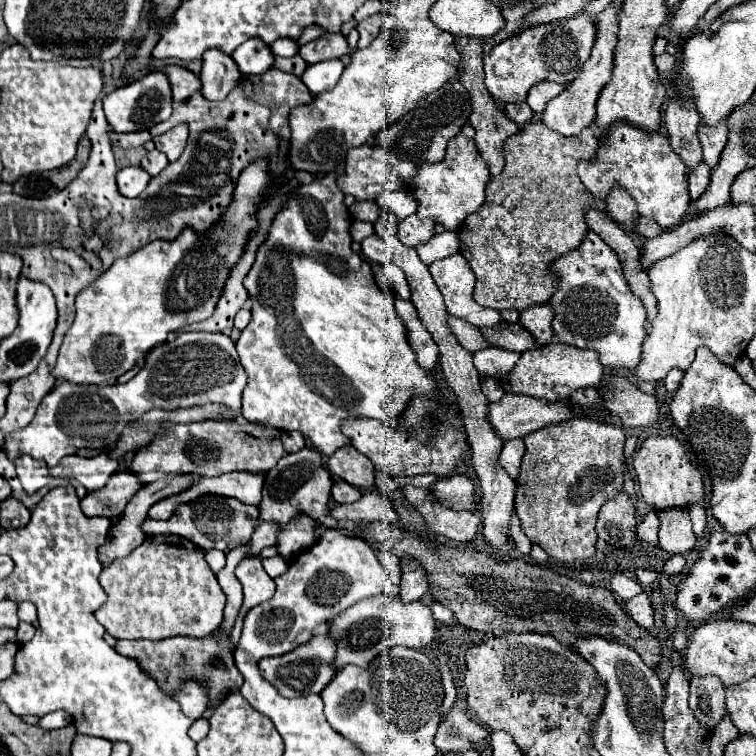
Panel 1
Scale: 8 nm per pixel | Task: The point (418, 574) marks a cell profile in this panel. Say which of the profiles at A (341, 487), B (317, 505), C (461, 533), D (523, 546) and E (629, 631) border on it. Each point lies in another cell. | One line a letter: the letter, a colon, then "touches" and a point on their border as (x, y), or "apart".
A: apart
B: apart
C: apart
D: apart
E: touches (422, 568)

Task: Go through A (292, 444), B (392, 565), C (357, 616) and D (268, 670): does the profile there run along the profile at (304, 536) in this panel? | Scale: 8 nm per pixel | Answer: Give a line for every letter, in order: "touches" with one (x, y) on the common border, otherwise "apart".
A: apart
B: apart
C: apart
D: apart

